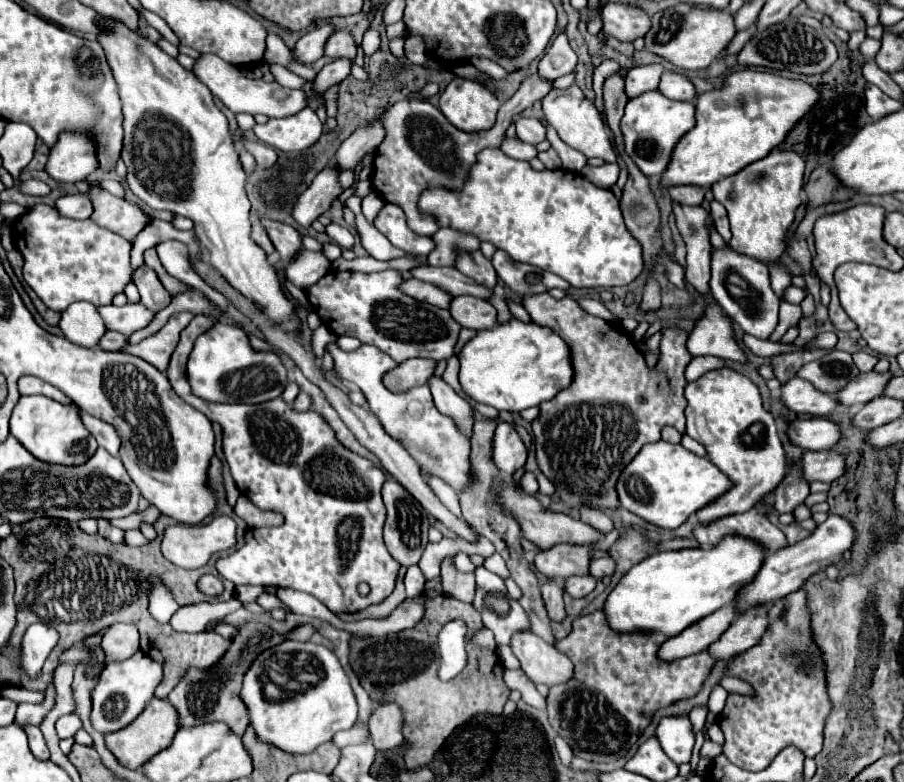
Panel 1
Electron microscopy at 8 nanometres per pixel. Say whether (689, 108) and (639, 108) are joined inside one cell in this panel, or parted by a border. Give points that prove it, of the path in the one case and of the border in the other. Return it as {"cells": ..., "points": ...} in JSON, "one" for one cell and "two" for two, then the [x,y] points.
{"cells":"one","points":[[642,115]]}

